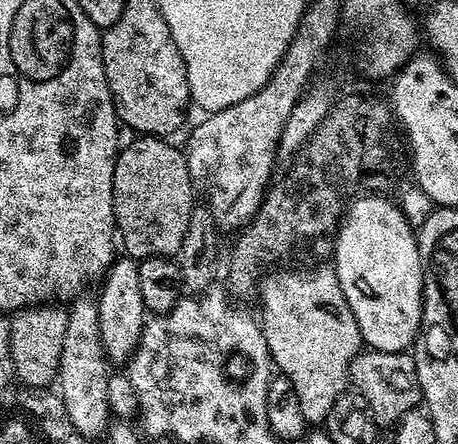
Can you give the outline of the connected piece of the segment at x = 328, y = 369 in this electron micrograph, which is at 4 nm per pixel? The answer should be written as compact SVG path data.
M330 267L318 269L315 273L282 273L275 281L265 285L266 282L260 289L263 305L260 324L268 343L273 368L292 383L306 422L314 427L321 426L332 411L337 397L347 392L350 385L350 364L364 345L356 315L352 315L352 307L348 307L348 299L344 299L338 275Z

